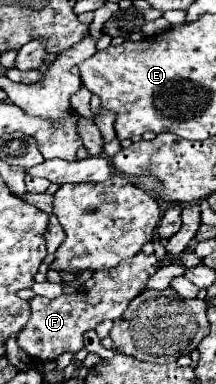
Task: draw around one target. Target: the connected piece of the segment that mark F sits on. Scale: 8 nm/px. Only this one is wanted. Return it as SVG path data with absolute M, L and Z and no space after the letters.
M137 253L135 257L123 261L115 269L105 269L95 273L95 287L81 293L71 295L59 295L57 299L45 299L45 297L33 297L31 303L31 319L17 335L17 343L27 355L49 361L57 359L61 353L71 351L77 353L83 349L83 333L89 329L95 329L105 319L117 319L123 315L127 305L135 295L139 295L145 289L147 279L159 269L159 259L155 255Z

